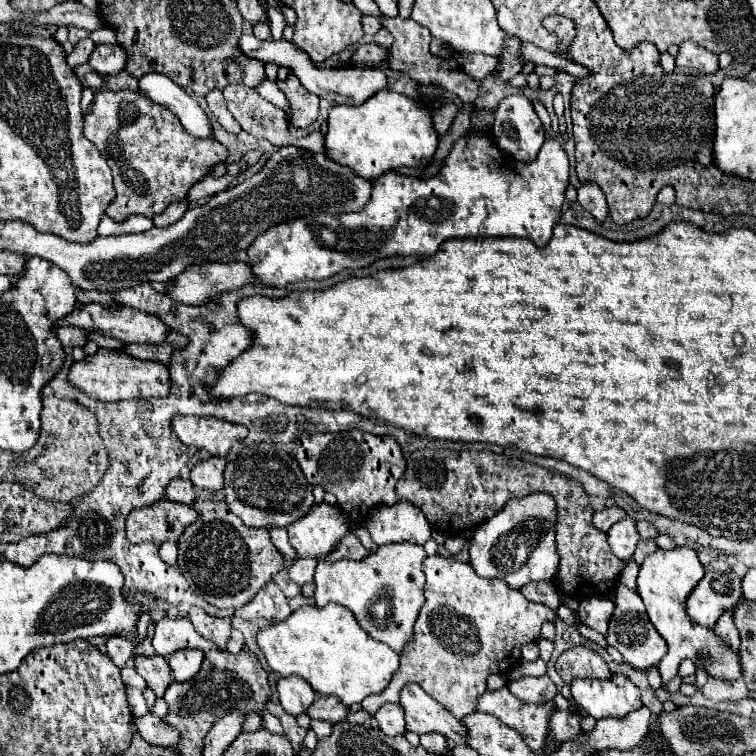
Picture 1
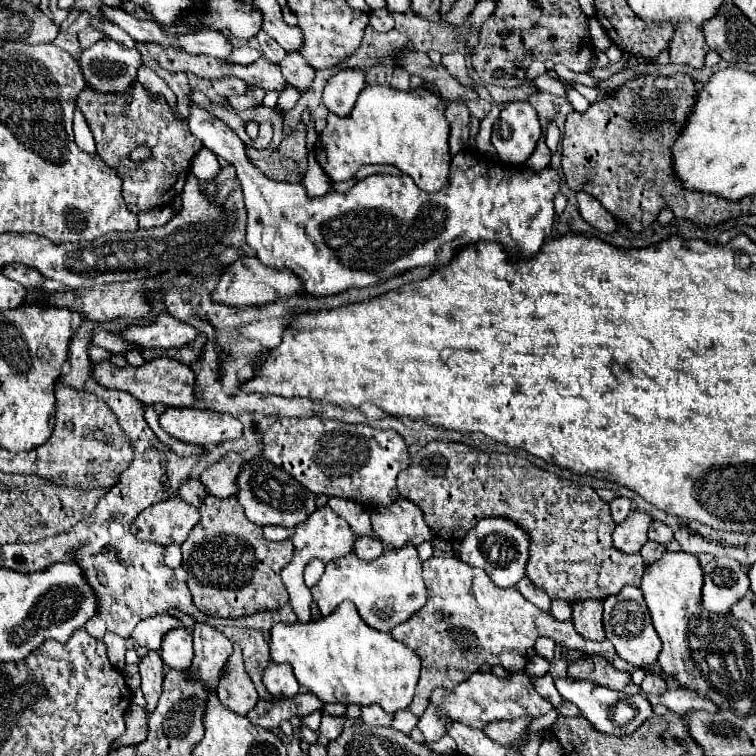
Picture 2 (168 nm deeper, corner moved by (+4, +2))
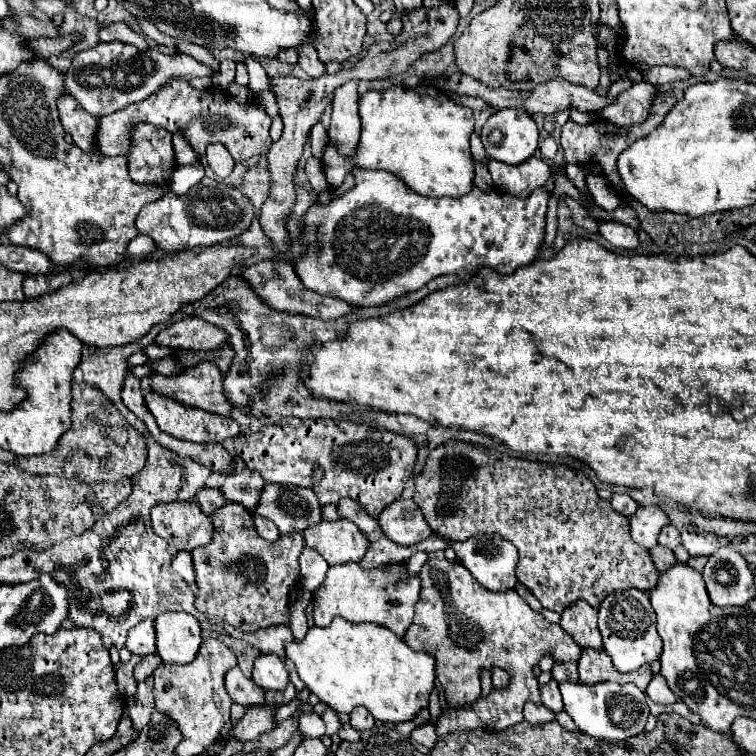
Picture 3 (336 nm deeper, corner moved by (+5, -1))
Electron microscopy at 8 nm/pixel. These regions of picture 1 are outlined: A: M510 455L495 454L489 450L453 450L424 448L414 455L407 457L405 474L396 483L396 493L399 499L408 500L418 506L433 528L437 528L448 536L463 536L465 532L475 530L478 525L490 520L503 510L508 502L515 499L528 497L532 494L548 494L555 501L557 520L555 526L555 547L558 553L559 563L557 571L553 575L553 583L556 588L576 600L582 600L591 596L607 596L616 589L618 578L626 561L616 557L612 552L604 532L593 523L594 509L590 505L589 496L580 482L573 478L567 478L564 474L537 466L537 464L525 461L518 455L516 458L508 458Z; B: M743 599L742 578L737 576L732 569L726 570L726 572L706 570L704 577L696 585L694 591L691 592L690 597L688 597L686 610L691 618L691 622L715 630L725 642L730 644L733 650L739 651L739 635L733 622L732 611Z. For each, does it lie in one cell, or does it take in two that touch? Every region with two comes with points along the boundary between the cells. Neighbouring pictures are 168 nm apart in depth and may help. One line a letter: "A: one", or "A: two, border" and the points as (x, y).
A: one
B: two, border (732, 610), (729, 609), (713, 625), (713, 628)

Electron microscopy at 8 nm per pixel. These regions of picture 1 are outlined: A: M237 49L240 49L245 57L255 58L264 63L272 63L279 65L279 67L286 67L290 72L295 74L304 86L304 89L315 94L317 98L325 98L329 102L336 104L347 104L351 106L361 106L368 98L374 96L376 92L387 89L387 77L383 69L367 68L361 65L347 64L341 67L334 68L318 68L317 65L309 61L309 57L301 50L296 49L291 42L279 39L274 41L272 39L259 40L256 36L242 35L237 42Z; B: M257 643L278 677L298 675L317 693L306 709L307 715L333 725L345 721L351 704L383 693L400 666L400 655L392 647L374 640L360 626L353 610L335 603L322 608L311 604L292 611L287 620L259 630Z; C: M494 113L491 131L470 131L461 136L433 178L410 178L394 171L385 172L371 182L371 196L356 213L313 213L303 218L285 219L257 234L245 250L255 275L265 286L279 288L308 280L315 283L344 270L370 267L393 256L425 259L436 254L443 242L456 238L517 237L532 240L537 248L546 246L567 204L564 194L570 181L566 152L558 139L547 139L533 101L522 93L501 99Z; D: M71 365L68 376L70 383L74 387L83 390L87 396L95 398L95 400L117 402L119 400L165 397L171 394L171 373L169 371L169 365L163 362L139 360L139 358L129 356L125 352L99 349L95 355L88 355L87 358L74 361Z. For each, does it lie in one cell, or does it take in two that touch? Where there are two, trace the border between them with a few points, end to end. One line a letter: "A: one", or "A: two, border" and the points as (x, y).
A: one
B: two, border (317, 695), (337, 697), (347, 707)
C: two, border (488, 133), (506, 154), (526, 162), (535, 157), (547, 139)
D: one

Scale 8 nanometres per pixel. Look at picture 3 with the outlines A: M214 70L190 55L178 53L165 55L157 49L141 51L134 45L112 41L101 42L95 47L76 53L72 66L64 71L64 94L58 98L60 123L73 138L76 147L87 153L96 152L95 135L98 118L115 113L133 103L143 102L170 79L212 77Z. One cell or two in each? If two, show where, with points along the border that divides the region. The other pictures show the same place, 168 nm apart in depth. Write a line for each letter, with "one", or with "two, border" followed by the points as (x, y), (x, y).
A: two, border (64, 94), (69, 94), (83, 109), (97, 118)

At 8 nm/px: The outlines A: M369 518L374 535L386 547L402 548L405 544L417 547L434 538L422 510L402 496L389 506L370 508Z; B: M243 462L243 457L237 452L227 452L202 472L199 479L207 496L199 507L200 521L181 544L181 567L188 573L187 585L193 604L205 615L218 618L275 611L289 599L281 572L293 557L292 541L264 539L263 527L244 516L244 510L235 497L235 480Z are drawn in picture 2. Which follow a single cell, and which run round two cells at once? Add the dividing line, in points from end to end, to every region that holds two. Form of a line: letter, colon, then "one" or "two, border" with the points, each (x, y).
A: one
B: two, border (207, 495), (211, 494), (219, 497), (234, 495)

